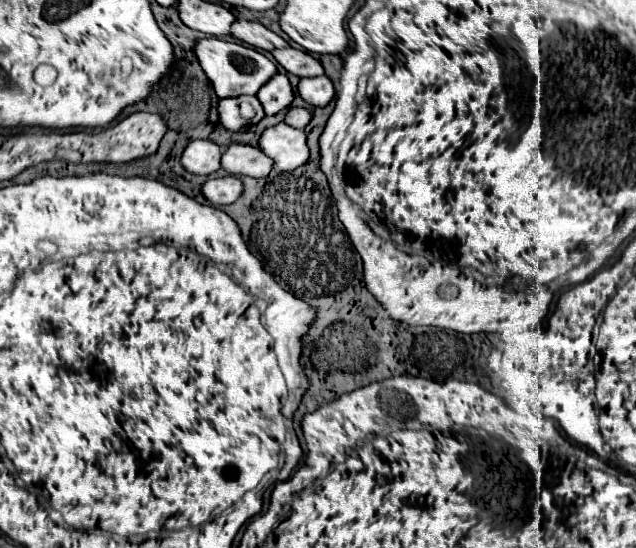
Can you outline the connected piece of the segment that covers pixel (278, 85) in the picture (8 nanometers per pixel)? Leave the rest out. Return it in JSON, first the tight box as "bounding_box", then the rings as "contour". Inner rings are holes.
{"bounding_box":[256,73,296,115],"contour":[[[278,73],[278,75],[274,75],[274,79],[270,79],[270,83],[266,83],[262,87],[262,91],[258,91],[256,97],[262,101],[266,115],[276,115],[292,105],[296,93],[294,93],[288,77],[284,73]]]}

